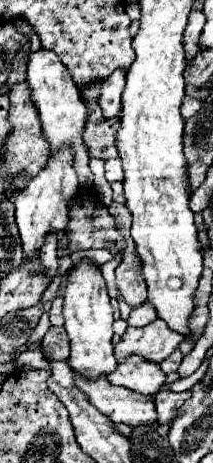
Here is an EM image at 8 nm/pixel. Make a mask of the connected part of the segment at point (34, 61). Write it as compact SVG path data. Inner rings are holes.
M40 48L38 52L30 52L28 64L26 64L26 74L28 74L28 82L32 86L34 104L40 112L46 140L50 142L52 150L60 148L62 144L70 144L74 150L74 168L76 168L78 180L80 180L80 188L92 186L92 172L88 166L90 154L88 154L86 146L82 144L82 132L86 126L86 106L80 98L78 88L74 86L70 74L68 74L68 68L60 62L60 58L54 52Z

